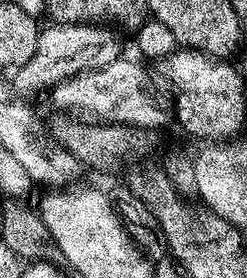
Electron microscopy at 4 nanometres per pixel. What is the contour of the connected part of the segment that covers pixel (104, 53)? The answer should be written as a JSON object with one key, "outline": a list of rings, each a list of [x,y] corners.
{"outline":[[[53,22],[49,24],[49,27],[41,30],[35,56],[31,56],[31,60],[27,60],[27,64],[23,64],[16,71],[18,82],[16,85],[22,91],[45,88],[47,90],[79,72],[107,68],[107,64],[111,64],[123,54],[120,40],[109,30],[112,29],[108,25],[92,22]]]}

